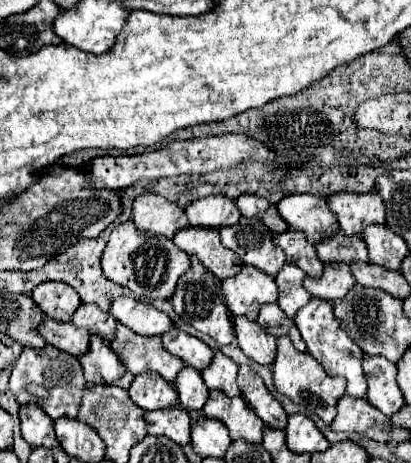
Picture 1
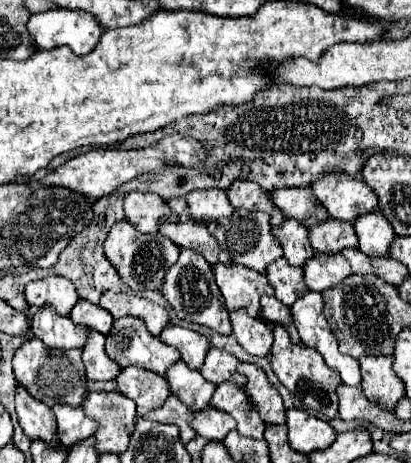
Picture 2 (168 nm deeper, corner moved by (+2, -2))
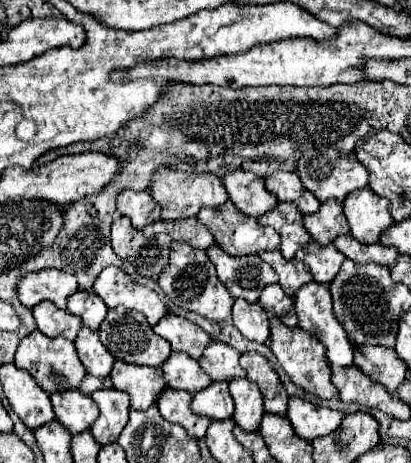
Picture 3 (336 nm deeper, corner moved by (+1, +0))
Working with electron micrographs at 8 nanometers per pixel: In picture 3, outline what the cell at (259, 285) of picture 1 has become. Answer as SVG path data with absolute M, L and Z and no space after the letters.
M216 244L206 250L210 262L216 266L220 282L228 288L232 298L256 302L264 286L276 284L276 272L260 260L260 256L228 256Z

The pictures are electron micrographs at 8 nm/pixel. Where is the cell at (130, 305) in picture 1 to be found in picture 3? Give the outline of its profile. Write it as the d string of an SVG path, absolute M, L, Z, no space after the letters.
M116 266L104 268L92 290L106 302L108 308L124 306L128 310L142 312L150 326L154 326L166 314L166 306L154 290L138 286Z

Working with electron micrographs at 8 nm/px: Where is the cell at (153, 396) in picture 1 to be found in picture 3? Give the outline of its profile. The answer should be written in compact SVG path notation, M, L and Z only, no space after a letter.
M116 362L110 378L116 390L124 390L130 394L130 404L134 410L148 410L156 404L160 392L164 392L164 374L160 368L138 366L128 362Z

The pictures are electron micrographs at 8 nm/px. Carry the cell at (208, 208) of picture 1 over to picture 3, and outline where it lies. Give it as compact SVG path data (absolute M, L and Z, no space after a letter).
M160 170L152 176L152 196L162 206L162 220L190 218L200 212L200 208L216 208L228 200L222 180L214 174L184 174L178 170Z

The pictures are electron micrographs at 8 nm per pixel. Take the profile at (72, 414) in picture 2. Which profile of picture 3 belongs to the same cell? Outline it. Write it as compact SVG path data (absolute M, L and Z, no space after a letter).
M70 390L70 392L60 392L50 396L56 420L70 432L70 434L80 434L84 430L90 430L96 416L98 416L98 406L94 400L80 390Z

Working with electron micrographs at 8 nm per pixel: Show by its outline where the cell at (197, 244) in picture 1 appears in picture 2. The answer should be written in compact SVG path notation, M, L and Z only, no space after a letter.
M163 222L159 226L159 232L163 236L167 236L169 240L173 240L177 246L181 248L189 248L199 252L201 256L205 256L205 260L209 264L215 262L231 262L229 254L219 248L217 240L211 236L211 232L207 230L207 226L203 222Z

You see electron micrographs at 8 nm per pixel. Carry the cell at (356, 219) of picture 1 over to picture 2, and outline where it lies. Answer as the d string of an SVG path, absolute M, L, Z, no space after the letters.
M323 172L313 180L315 198L327 208L329 216L353 222L357 216L373 212L377 206L375 192L347 172Z

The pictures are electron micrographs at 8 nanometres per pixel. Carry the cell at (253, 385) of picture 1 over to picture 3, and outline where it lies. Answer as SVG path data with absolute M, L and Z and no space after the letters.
M246 352L240 356L240 364L248 372L246 378L258 384L258 388L264 396L266 412L286 416L288 394L286 394L280 378L278 378L278 374L268 364L268 360L256 352Z

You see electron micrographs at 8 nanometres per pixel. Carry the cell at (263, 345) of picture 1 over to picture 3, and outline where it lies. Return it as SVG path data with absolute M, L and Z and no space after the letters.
M234 300L232 308L232 322L234 326L248 338L260 344L266 344L270 338L270 322L264 308L256 302L250 304L246 300Z

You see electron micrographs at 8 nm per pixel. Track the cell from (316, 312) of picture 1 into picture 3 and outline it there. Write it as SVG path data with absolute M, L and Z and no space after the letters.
M310 282L304 288L300 288L294 296L294 308L300 320L300 328L304 328L306 332L310 332L312 336L316 336L324 346L326 346L326 356L334 366L342 366L342 368L350 368L354 364L354 346L348 340L344 328L340 326L340 322L334 318L332 314L332 298L330 298L330 290L324 284L316 284Z

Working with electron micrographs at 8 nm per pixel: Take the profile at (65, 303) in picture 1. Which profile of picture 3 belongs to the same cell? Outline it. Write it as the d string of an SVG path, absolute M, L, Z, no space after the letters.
M40 270L26 274L18 284L18 298L26 308L36 306L42 300L54 302L66 310L66 300L78 290L76 276L62 270Z

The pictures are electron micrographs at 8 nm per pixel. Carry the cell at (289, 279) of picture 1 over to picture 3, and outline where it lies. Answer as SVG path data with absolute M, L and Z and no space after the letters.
M274 250L274 252L260 252L260 258L270 264L276 274L280 276L280 286L288 296L294 296L298 288L308 284L312 280L312 274L300 260L284 260L284 256Z

